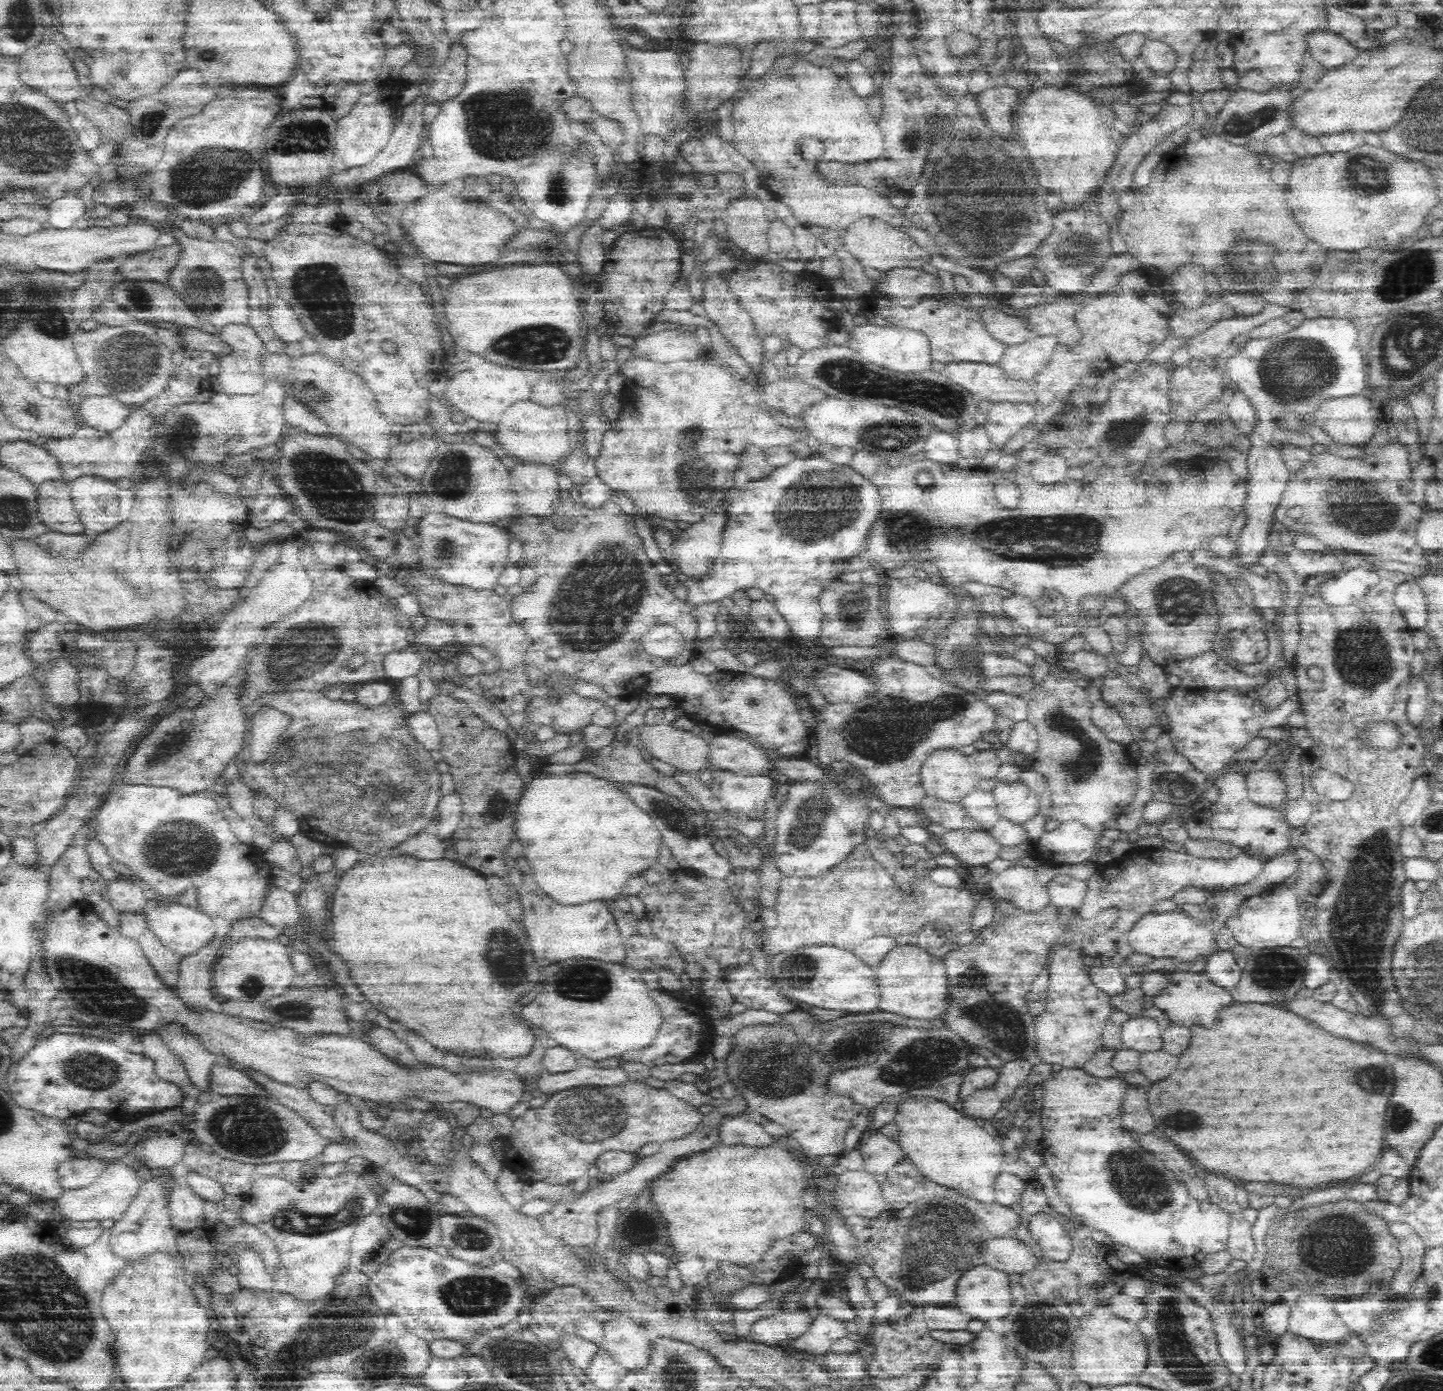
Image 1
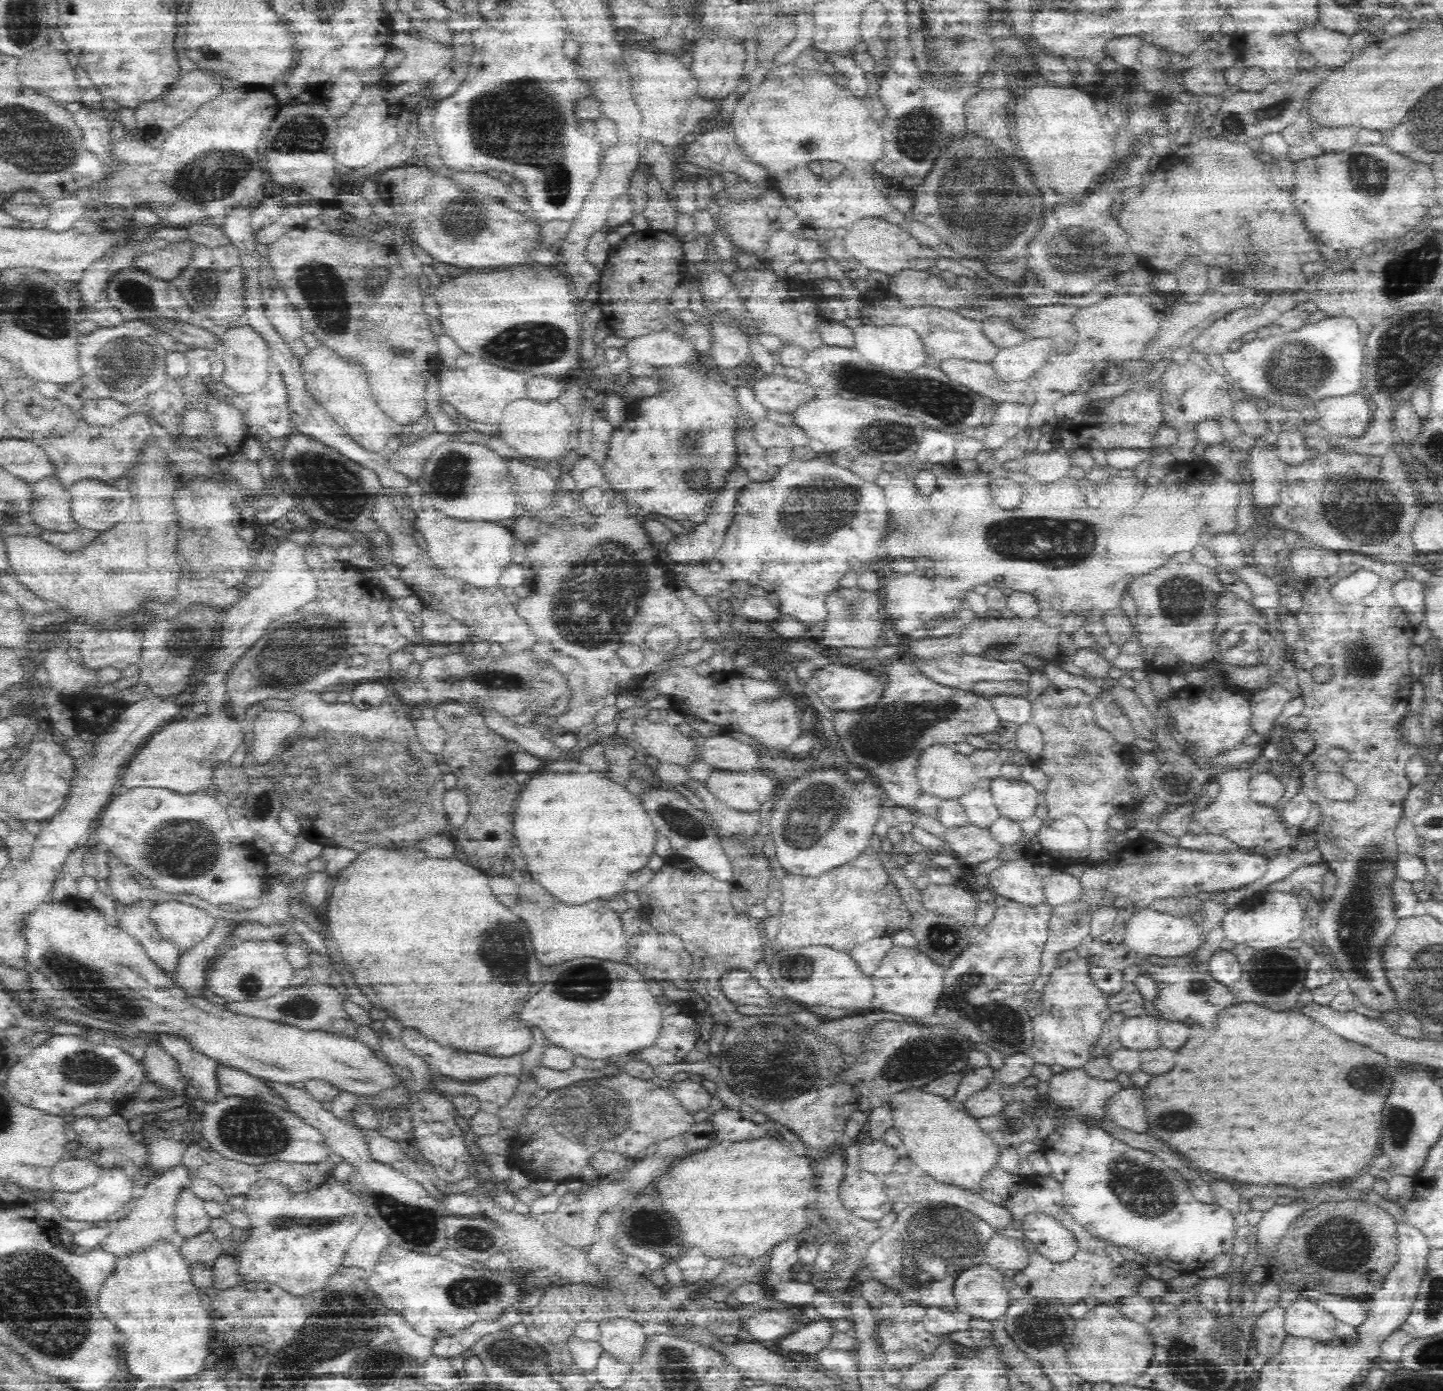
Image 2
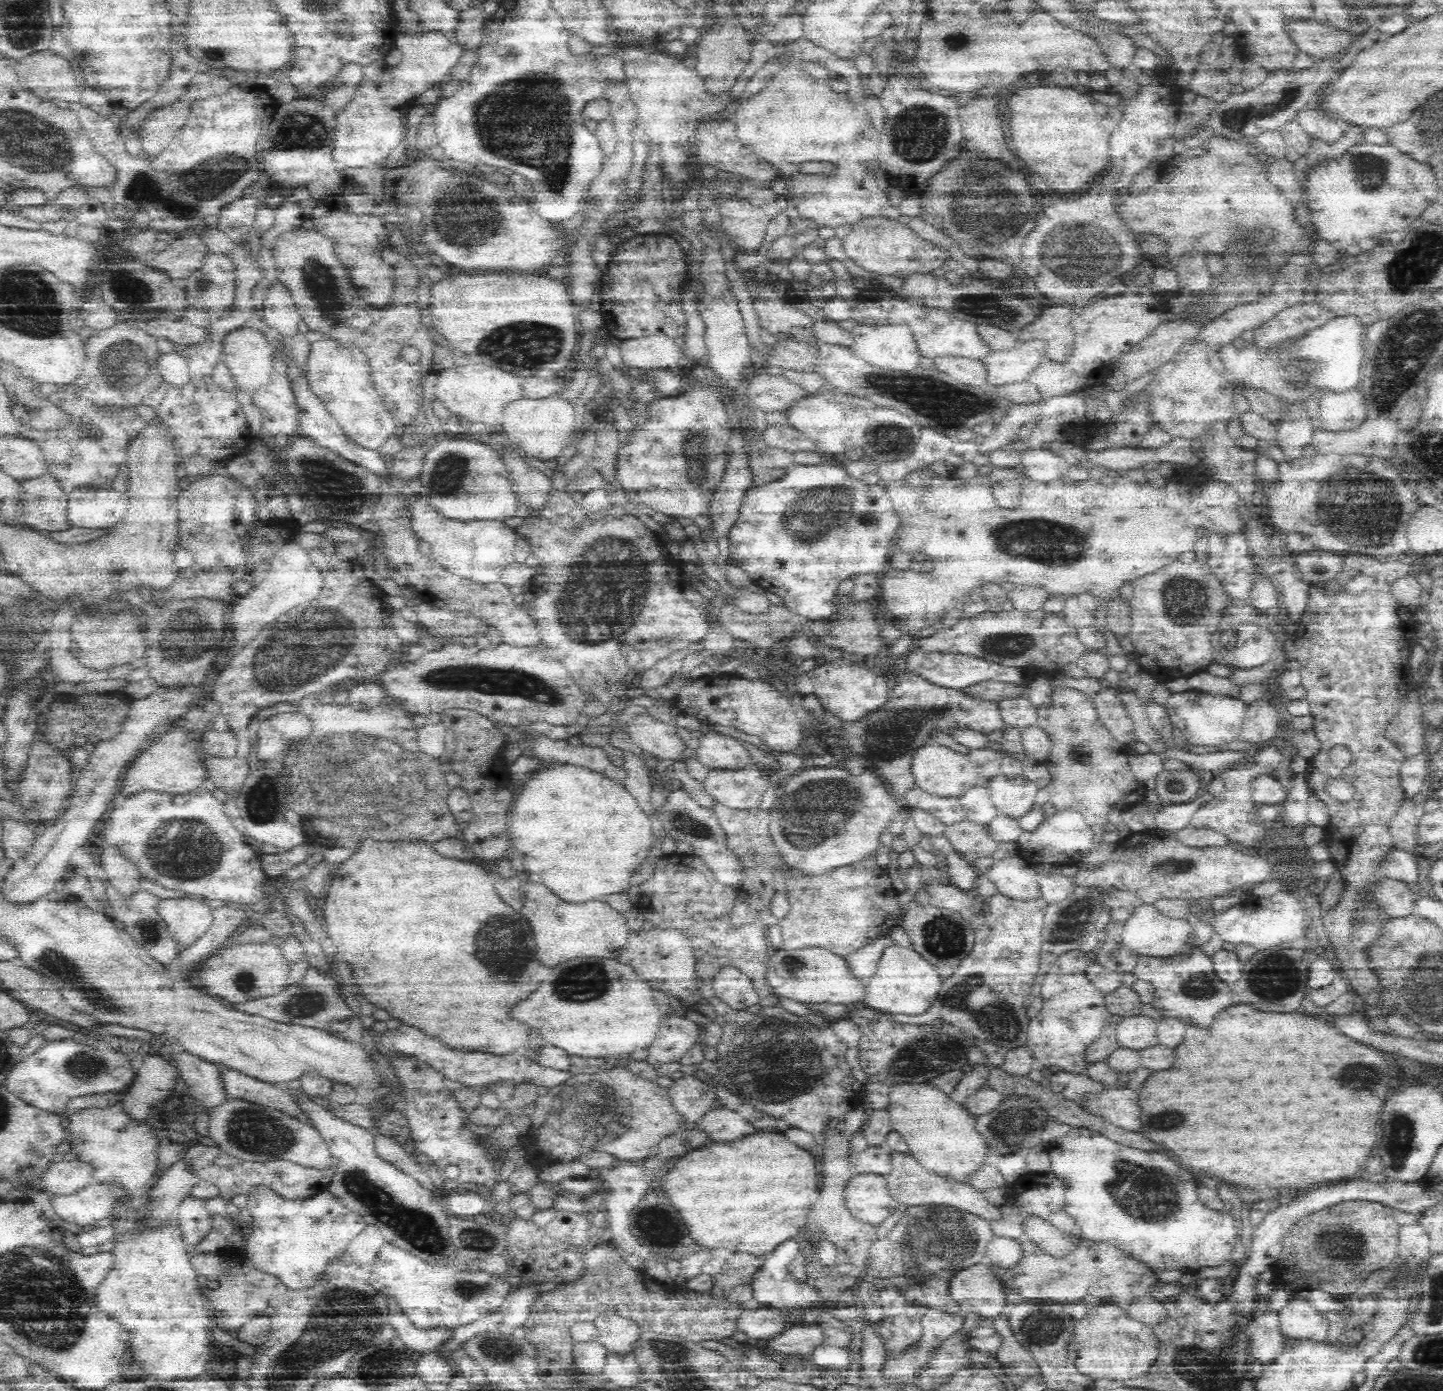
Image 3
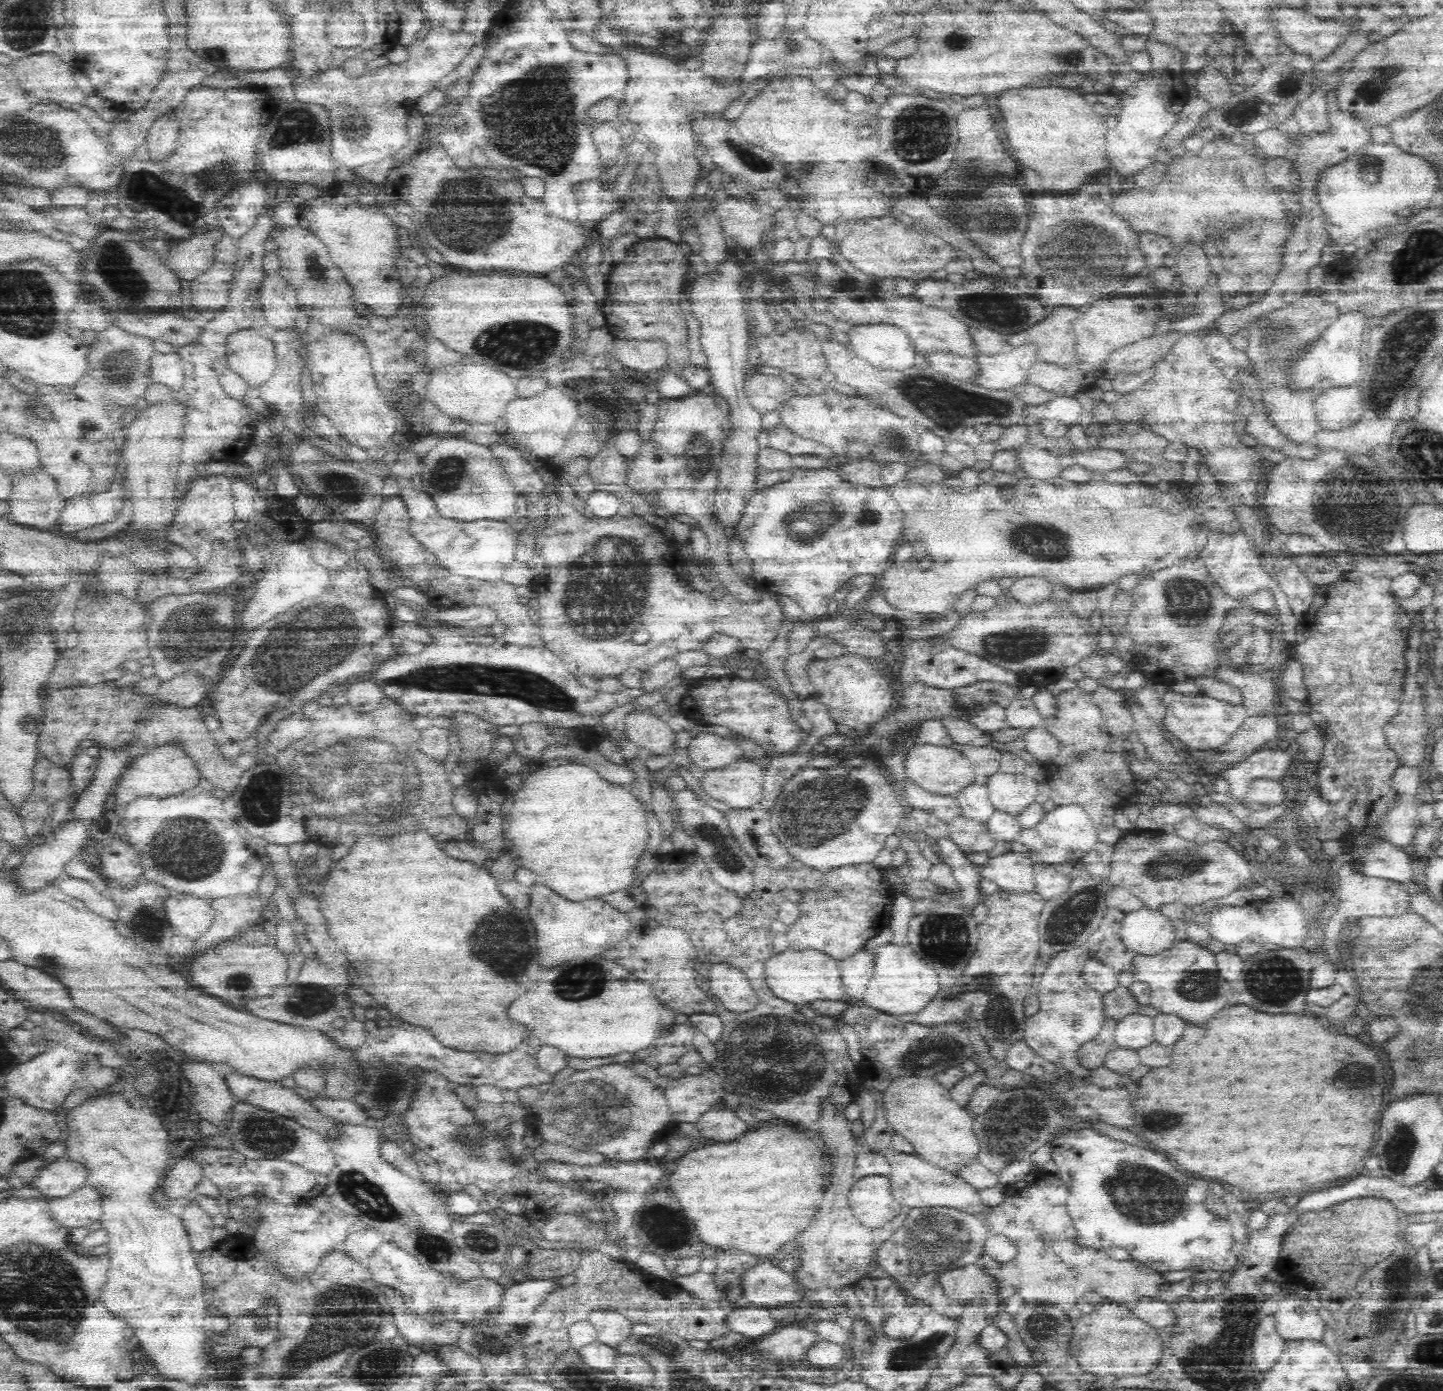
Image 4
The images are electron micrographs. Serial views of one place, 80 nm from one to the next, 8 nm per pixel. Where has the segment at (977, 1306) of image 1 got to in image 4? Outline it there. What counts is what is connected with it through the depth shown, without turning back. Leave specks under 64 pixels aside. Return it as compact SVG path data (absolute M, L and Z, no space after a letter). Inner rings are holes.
M966 1265L942 1271L936 1278L937 1286L950 1299L964 1306L972 1297L982 1297L988 1316L1000 1312L1002 1301L997 1295L997 1283L982 1265Z

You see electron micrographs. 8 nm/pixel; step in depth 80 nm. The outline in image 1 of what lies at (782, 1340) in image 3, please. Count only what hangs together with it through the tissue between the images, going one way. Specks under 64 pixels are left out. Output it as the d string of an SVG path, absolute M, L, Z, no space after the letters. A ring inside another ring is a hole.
M818 1314L812 1326L800 1336L790 1339L786 1345L793 1350L808 1352L808 1354L824 1354L830 1350L832 1343L849 1332L844 1322L835 1320L827 1314Z

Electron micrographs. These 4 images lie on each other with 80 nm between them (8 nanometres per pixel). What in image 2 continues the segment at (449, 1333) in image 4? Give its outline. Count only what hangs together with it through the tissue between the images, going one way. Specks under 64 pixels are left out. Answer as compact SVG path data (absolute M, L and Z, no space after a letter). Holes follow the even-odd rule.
M387 1310L386 1322L389 1323L392 1334L398 1338L402 1350L410 1354L418 1364L424 1364L433 1355L434 1339L418 1334L402 1315L394 1310Z

